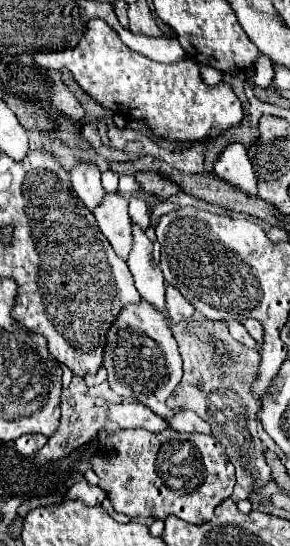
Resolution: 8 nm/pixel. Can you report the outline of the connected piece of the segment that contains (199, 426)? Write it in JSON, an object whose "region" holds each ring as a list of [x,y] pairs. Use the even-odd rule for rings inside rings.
{"region":[[[183,410],[181,414],[177,414],[175,418],[167,418],[169,424],[173,424],[173,430],[181,430],[181,432],[199,432],[199,434],[207,434],[213,436],[209,422],[205,422],[203,418],[199,418],[195,412],[191,410]]]}

